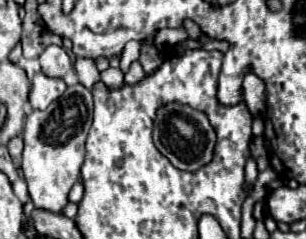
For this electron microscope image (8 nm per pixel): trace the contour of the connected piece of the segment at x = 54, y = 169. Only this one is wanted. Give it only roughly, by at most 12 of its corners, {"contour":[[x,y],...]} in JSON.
{"contour":[[84,85],[24,125],[36,209],[62,213],[92,123]]}

